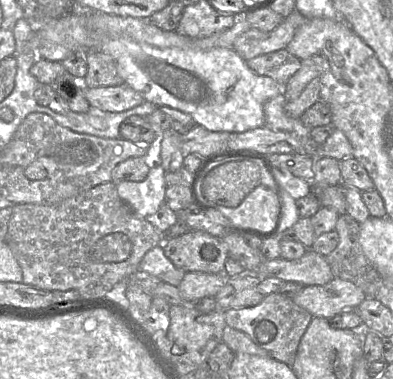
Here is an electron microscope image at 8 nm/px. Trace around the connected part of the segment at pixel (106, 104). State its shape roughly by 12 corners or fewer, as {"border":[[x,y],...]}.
{"border":[[125,83],[83,88],[91,107],[123,112],[144,97]]}

